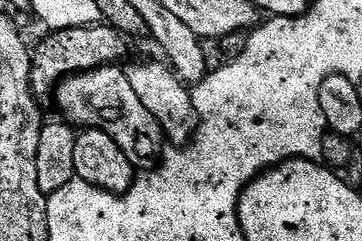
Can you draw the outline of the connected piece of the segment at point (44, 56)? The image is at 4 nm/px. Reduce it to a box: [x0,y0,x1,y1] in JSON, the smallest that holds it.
[31,25,130,97]

